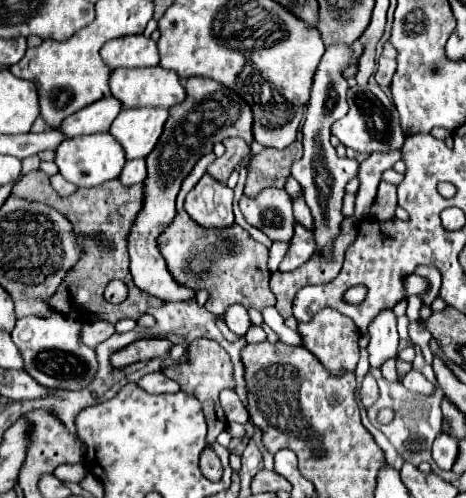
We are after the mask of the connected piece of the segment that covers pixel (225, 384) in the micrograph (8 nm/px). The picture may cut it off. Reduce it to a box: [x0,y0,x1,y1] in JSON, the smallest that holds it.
[163,338,235,446]

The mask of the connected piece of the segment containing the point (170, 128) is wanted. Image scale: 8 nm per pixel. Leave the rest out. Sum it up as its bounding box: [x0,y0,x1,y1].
[129,78,253,302]

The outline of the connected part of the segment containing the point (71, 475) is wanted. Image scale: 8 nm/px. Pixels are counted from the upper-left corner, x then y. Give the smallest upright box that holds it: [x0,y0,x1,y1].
[55,462,87,482]

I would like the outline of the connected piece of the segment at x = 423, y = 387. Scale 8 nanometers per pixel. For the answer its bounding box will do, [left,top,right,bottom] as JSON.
[403,370,433,394]

